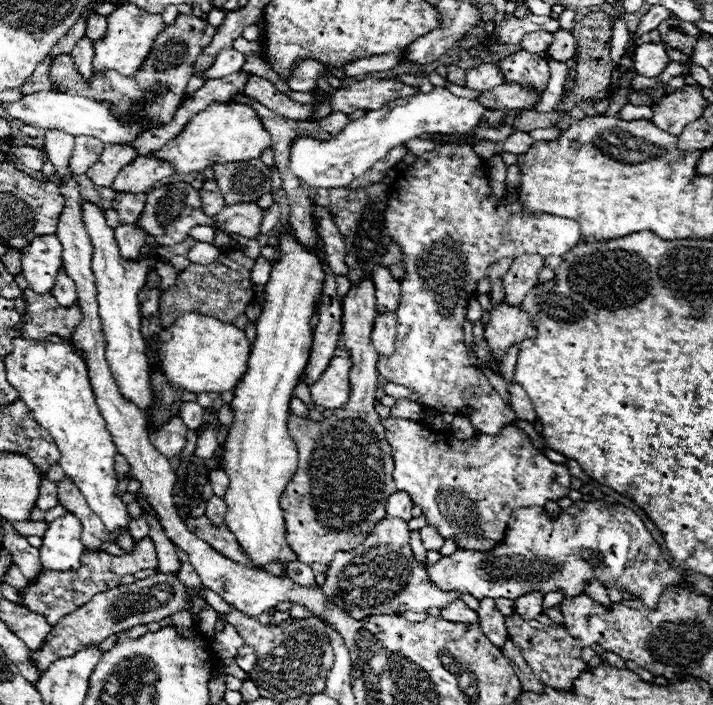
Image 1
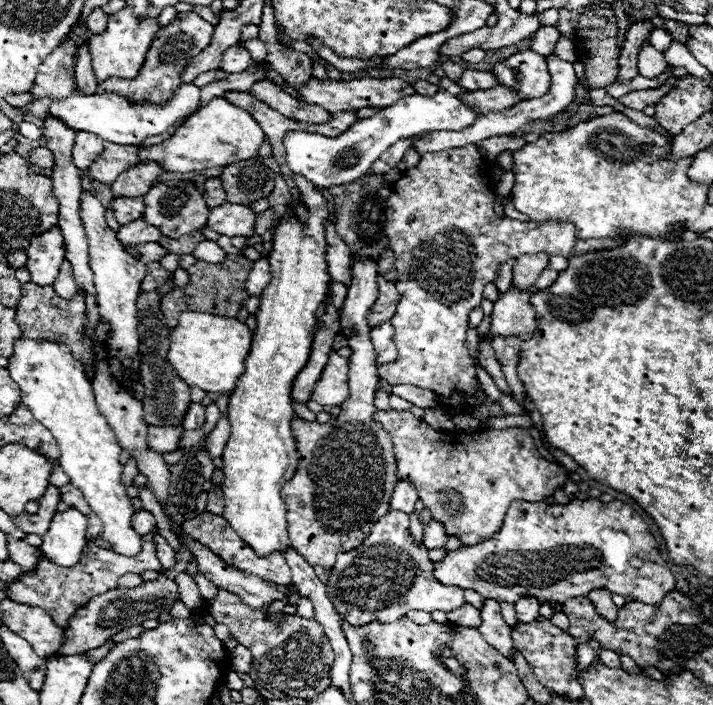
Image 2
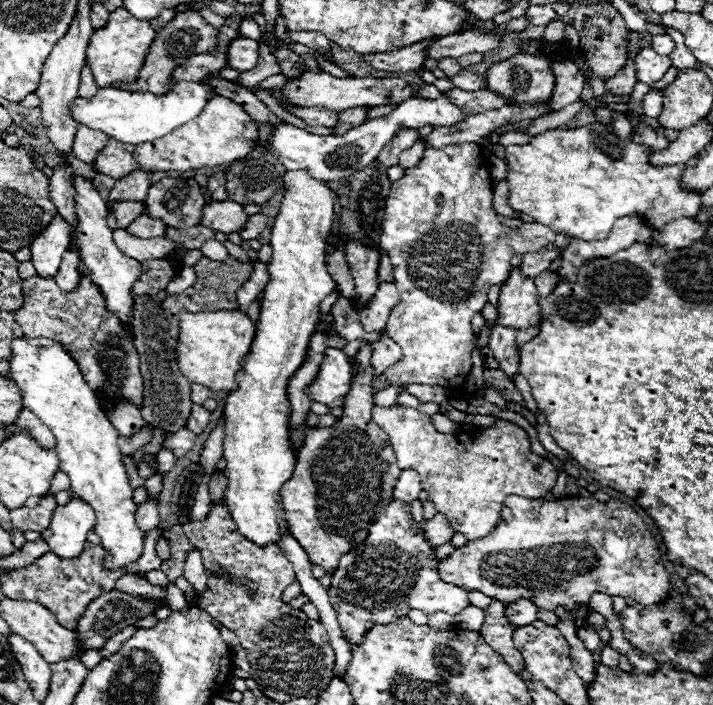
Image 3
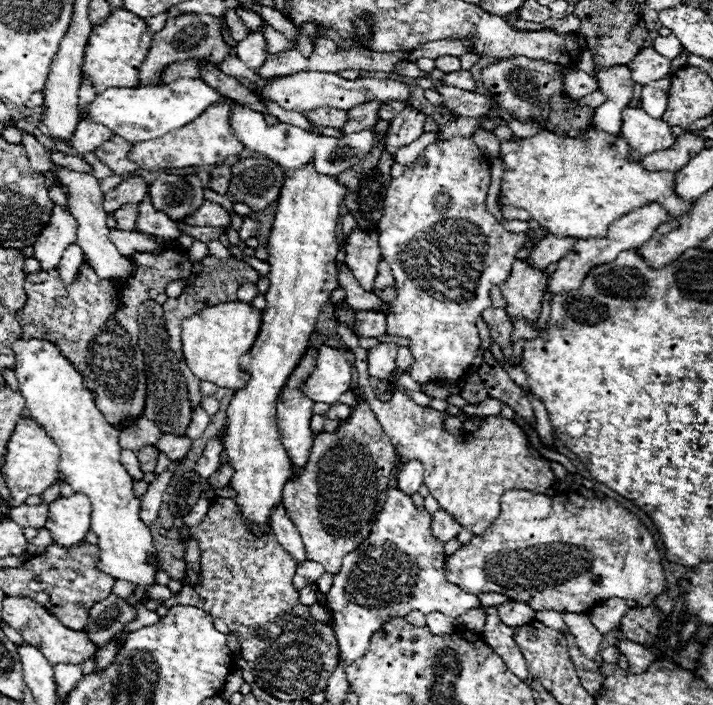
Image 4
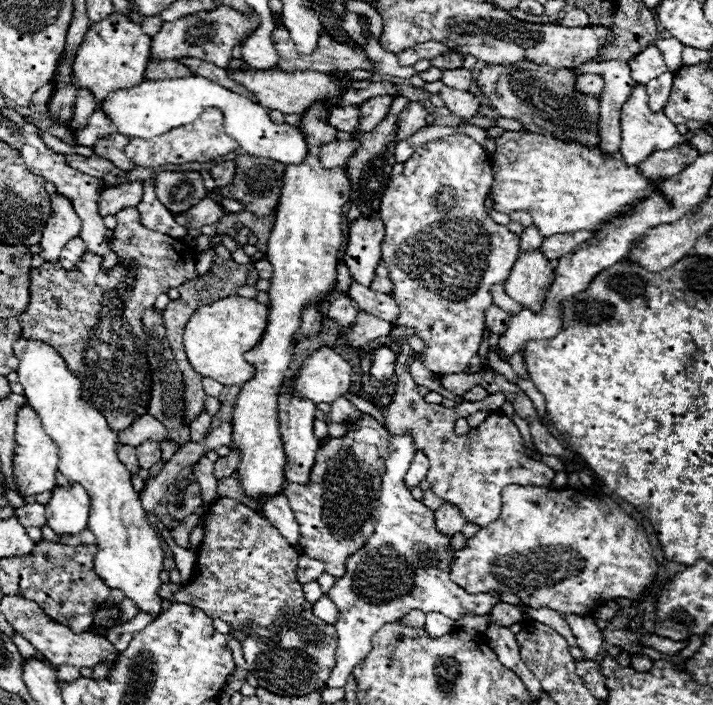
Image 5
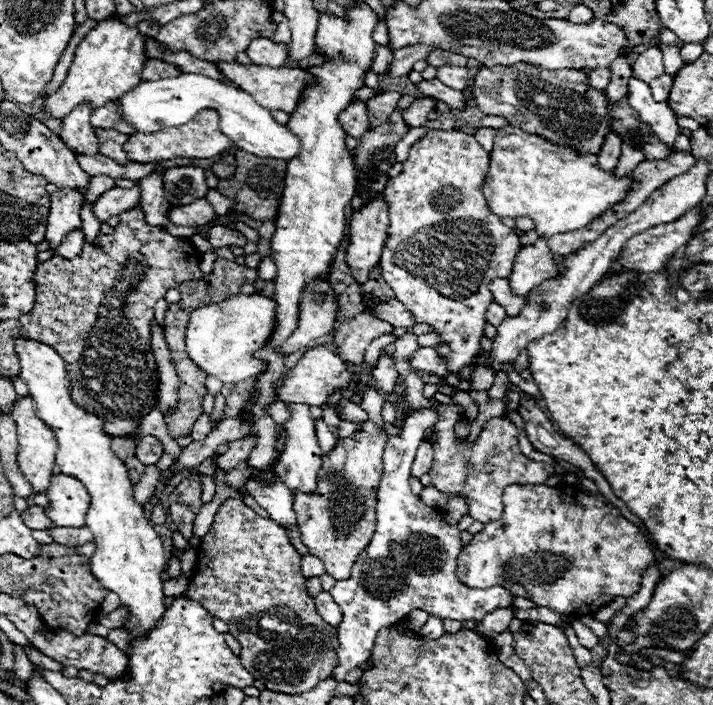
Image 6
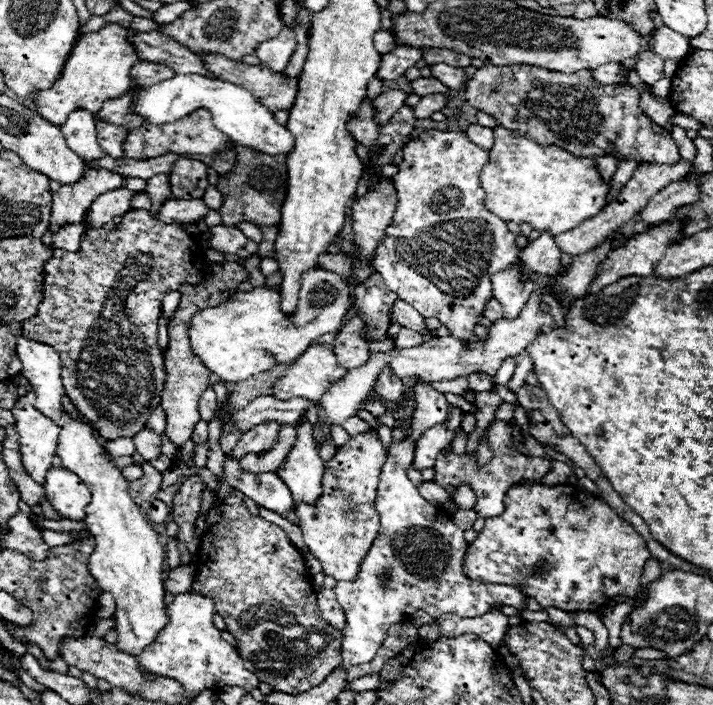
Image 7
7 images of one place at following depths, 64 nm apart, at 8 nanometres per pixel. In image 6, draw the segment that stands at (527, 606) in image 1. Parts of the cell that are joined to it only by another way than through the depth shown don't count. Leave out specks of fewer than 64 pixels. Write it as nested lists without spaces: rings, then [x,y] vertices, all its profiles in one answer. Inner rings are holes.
[[[496,608],[496,610],[492,610],[492,614],[486,614],[482,618],[478,634],[490,638],[492,634],[498,634],[498,632],[506,630],[510,626],[512,618],[514,618],[514,610],[512,608]]]

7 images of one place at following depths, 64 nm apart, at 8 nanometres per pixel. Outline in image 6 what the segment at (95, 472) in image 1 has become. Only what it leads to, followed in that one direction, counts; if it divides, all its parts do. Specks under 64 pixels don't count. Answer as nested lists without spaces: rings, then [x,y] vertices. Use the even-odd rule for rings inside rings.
[[[18,338],[14,348],[20,358],[18,376],[28,386],[28,396],[34,398],[40,418],[44,418],[44,422],[52,426],[52,432],[56,432],[56,464],[60,466],[60,472],[84,482],[90,494],[86,526],[94,534],[96,544],[90,558],[90,570],[104,588],[116,592],[120,602],[130,608],[132,618],[126,628],[132,630],[132,638],[142,636],[164,616],[166,610],[160,580],[160,574],[166,568],[162,540],[150,526],[144,508],[134,500],[134,486],[128,478],[128,468],[110,448],[114,436],[104,434],[102,418],[88,414],[72,402],[70,378],[60,354],[56,354],[48,344],[24,338]]]

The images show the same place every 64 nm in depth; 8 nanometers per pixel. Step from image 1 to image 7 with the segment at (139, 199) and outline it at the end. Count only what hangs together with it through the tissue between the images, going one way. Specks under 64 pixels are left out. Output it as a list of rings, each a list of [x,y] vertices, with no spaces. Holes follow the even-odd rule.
[[[130,210],[112,232],[104,228],[86,230],[80,252],[66,254],[54,250],[54,256],[44,264],[42,272],[42,302],[36,316],[22,322],[22,336],[48,344],[58,352],[68,398],[104,438],[136,436],[152,410],[162,402],[166,372],[156,334],[162,298],[170,290],[178,290],[180,284],[200,284],[206,278],[206,254],[202,246],[180,224],[164,224],[154,220],[146,210]]]

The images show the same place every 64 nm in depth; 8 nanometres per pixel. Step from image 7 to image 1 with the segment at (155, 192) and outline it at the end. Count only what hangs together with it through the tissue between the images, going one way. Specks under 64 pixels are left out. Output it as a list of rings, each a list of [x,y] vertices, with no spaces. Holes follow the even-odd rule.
[[[122,224],[118,228],[114,228],[114,238],[120,246],[120,254],[124,254],[124,258],[128,260],[136,260],[138,258],[138,250],[144,242],[154,244],[154,238],[144,238],[144,232],[134,226],[134,224]]]

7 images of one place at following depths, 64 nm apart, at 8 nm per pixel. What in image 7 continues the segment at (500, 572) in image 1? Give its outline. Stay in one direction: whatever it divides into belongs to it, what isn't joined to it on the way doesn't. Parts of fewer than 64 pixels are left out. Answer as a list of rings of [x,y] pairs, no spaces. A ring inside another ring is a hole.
[[[518,484],[512,486],[504,498],[504,514],[496,516],[496,518],[488,518],[486,526],[482,532],[478,532],[478,538],[468,546],[468,554],[464,556],[464,574],[468,574],[468,578],[472,578],[472,582],[504,582],[508,586],[524,586],[524,594],[528,594],[530,598],[534,598],[542,608],[560,608],[564,612],[596,612],[598,608],[606,606],[612,598],[626,594],[628,598],[634,598],[640,592],[640,576],[644,570],[644,564],[648,558],[652,558],[652,554],[646,548],[644,538],[634,530],[632,524],[628,524],[626,520],[622,520],[620,516],[616,516],[616,512],[602,500],[596,496],[586,494],[584,490],[574,490],[568,484],[560,484],[560,486],[544,486],[544,484]]]

